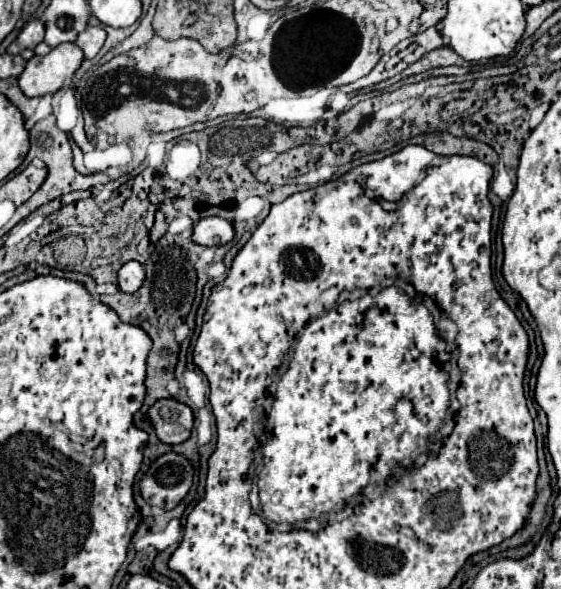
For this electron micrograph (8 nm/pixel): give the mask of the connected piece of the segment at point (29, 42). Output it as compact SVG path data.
M31 20L23 30L21 34L17 36L17 44L21 48L35 48L39 42L43 42L43 34L45 34L45 26L41 20Z

